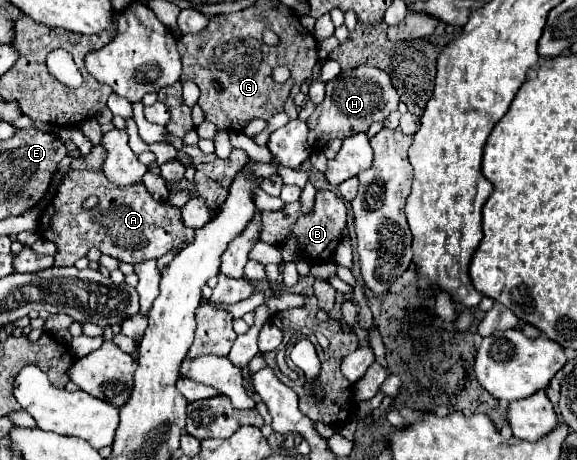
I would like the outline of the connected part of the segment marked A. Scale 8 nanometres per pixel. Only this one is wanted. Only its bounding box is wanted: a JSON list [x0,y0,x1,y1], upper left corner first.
[36,171,194,267]

